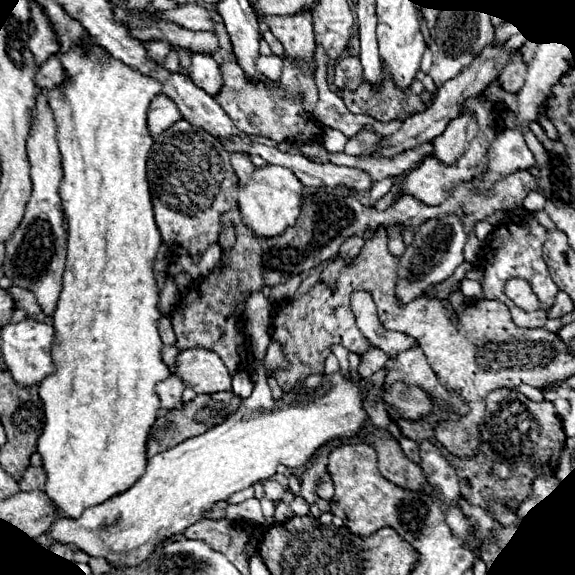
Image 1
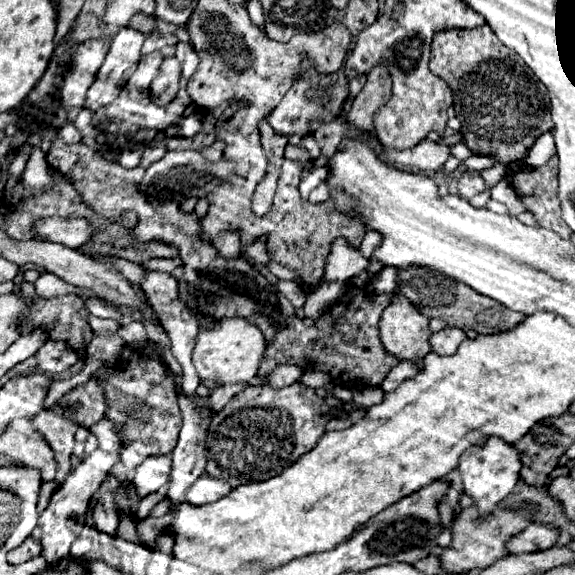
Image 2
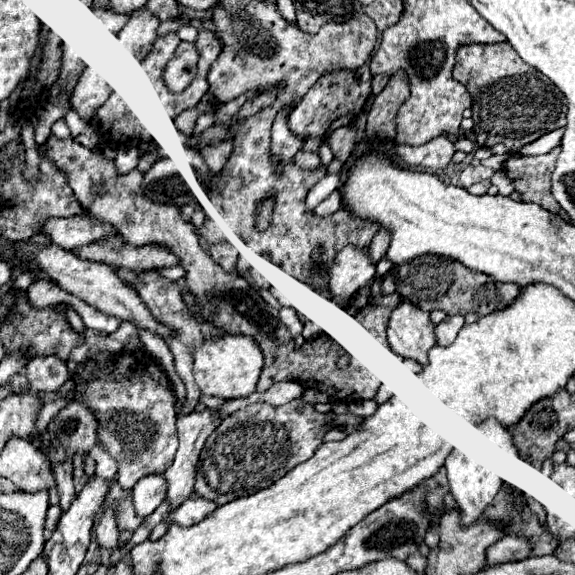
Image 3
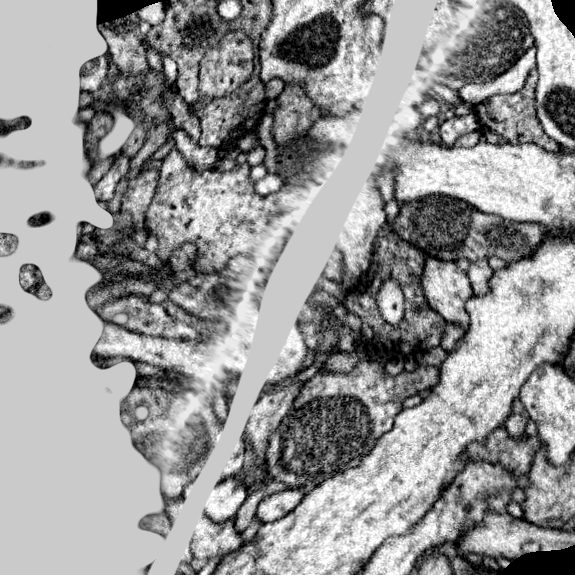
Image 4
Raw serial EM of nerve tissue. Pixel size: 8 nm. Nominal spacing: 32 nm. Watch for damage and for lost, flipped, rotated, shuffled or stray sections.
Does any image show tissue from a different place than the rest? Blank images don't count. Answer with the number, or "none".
none

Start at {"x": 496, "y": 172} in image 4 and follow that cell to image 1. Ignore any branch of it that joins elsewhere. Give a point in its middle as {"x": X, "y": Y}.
{"x": 181, "y": 483}

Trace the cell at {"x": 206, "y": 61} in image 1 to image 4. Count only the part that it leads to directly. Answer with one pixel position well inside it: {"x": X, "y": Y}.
{"x": 224, "y": 501}

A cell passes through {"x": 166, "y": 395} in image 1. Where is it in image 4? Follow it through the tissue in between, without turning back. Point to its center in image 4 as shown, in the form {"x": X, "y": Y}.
{"x": 479, "y": 275}

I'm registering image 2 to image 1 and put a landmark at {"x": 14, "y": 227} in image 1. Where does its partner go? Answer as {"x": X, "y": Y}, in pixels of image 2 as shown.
{"x": 392, "y": 568}

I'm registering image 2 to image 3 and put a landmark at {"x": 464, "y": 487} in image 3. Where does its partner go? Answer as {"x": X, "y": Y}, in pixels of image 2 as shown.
{"x": 478, "y": 483}

